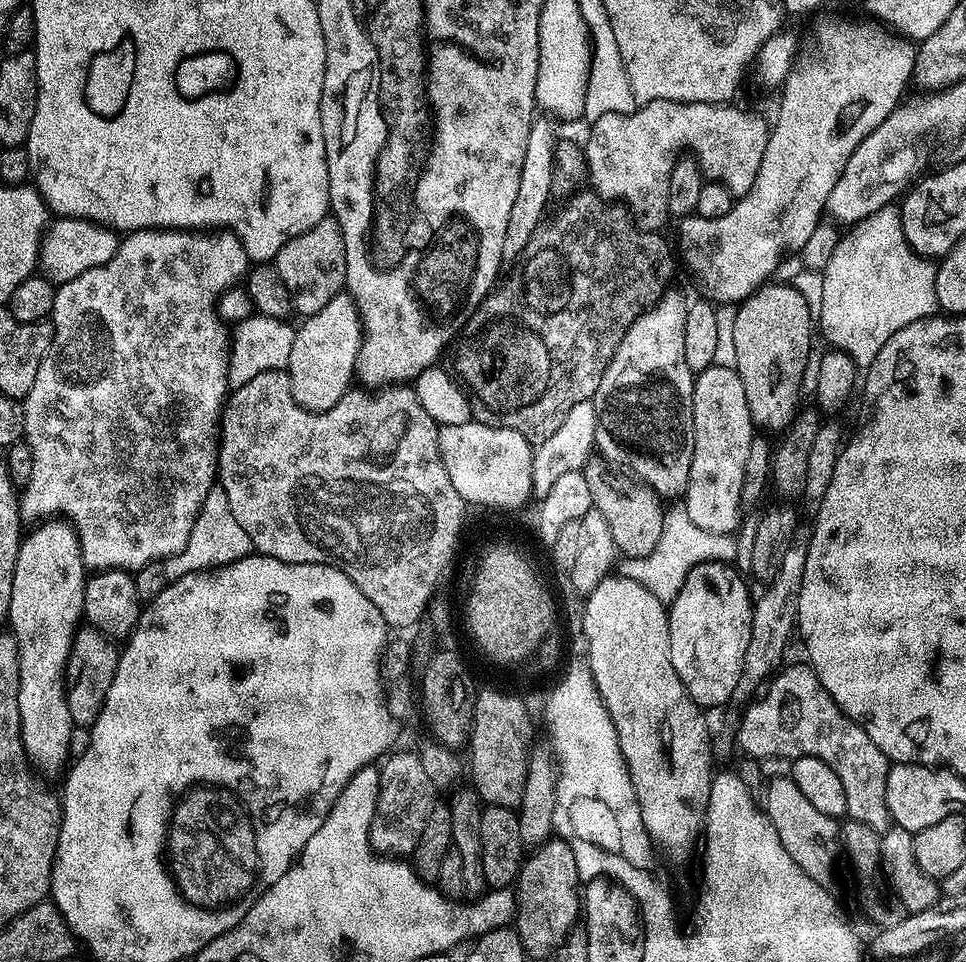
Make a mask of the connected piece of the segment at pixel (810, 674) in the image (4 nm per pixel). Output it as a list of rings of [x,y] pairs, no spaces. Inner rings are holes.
[[[804,662],[788,666],[767,685],[768,693],[761,700],[753,699],[744,708],[749,707],[740,725],[734,728],[735,747],[740,747],[745,757],[822,758],[822,762],[838,774],[842,787],[846,789],[848,816],[858,822],[866,822],[866,826],[883,834],[890,827],[886,806],[886,774],[890,767],[888,756],[882,754],[882,750],[870,742],[870,734],[845,716],[834,698],[826,694],[814,669]]]

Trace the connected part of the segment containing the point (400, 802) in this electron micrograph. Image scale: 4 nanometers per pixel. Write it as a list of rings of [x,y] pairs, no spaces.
[[[393,751],[379,765],[379,770],[380,794],[370,832],[372,847],[389,858],[411,857],[418,846],[418,838],[422,838],[422,830],[426,830],[430,810],[434,810],[438,803],[438,790],[434,782],[430,782],[430,777],[426,775],[426,769],[422,767],[420,757],[415,751]]]

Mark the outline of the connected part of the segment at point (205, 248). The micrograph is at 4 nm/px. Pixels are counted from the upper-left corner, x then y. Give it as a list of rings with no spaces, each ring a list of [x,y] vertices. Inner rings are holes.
[[[144,228],[141,232],[127,233],[127,235],[121,239],[118,250],[116,251],[116,256],[110,258],[110,262],[106,262],[102,266],[94,266],[94,270],[86,270],[86,274],[78,274],[78,278],[74,278],[70,282],[66,282],[56,288],[54,310],[50,317],[50,323],[52,325],[52,345],[48,347],[48,353],[44,355],[44,360],[38,366],[38,378],[34,382],[34,386],[30,386],[28,395],[23,397],[22,400],[24,413],[26,414],[26,430],[24,431],[24,435],[27,444],[32,448],[34,466],[33,474],[30,476],[28,484],[24,485],[22,491],[19,493],[20,519],[24,522],[28,522],[28,520],[32,520],[31,522],[40,522],[45,518],[56,518],[59,516],[70,518],[70,523],[72,527],[76,529],[76,533],[80,539],[82,558],[89,569],[103,570],[105,568],[122,568],[124,571],[134,574],[142,566],[163,561],[169,556],[178,554],[186,546],[186,542],[190,538],[190,530],[194,526],[202,502],[206,502],[206,494],[210,494],[210,490],[218,480],[218,444],[214,439],[213,433],[217,431],[222,409],[230,395],[228,386],[230,332],[222,323],[220,316],[216,313],[216,302],[226,289],[237,287],[237,285],[245,279],[249,267],[250,261],[246,250],[234,232],[227,230],[161,230],[158,228]]]

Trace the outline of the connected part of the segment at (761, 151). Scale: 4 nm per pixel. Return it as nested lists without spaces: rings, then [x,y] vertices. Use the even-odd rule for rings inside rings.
[[[659,98],[649,99],[648,103],[641,104],[636,111],[630,114],[606,114],[598,120],[591,121],[588,132],[588,141],[583,141],[584,161],[588,164],[586,173],[587,179],[592,179],[591,187],[599,192],[601,196],[614,199],[623,204],[629,212],[632,213],[632,219],[636,221],[636,225],[647,232],[654,232],[663,229],[663,224],[670,220],[668,210],[668,199],[670,198],[670,174],[674,170],[676,161],[680,158],[684,149],[690,149],[691,153],[700,161],[700,170],[704,173],[709,181],[725,184],[732,191],[733,197],[739,198],[744,196],[750,190],[750,186],[754,186],[754,180],[758,178],[758,172],[762,166],[763,155],[766,154],[768,146],[768,134],[770,131],[769,121],[764,121],[762,117],[755,116],[752,112],[747,112],[744,108],[732,108],[731,103],[727,104],[707,104],[706,102],[690,102],[683,104],[677,100],[661,100]]]

